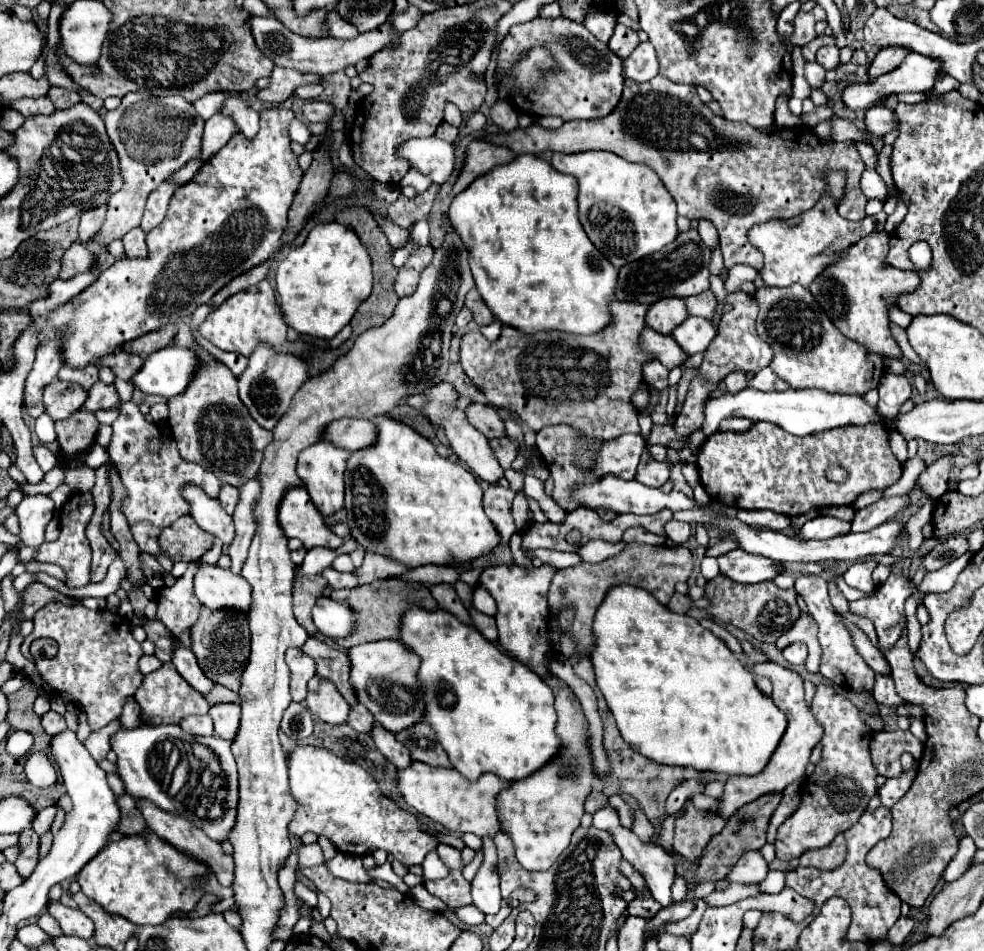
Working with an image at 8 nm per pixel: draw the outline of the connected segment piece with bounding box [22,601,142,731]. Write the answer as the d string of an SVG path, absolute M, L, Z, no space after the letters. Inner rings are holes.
M50 601L34 615L34 631L22 641L22 655L32 659L30 643L38 637L48 637L58 643L58 653L52 659L36 659L36 669L44 681L48 681L60 693L70 693L88 717L92 731L102 729L112 719L120 717L124 699L132 695L142 683L138 659L142 647L132 637L130 623L120 615L106 611L90 611L82 605L64 605L62 601ZM118 651L118 657L110 653Z

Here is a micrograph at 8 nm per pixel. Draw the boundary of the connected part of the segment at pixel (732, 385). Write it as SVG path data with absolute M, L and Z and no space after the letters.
M732 371L730 375L726 375L724 383L726 383L726 389L732 391L732 393L742 391L742 389L746 387L746 373L742 373L742 371Z

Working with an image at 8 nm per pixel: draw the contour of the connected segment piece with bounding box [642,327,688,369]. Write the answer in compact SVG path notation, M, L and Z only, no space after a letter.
M650 327L642 329L642 349L648 351L650 355L654 355L658 361L662 361L662 365L666 365L668 369L682 365L688 359L670 335L656 333Z

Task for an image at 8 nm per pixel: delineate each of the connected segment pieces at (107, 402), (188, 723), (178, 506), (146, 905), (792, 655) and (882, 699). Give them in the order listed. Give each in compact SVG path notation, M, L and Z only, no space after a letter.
M102 381L94 383L88 391L88 399L84 403L84 409L94 413L98 409L112 409L112 407L118 407L120 403L120 397L114 389L114 385L104 385Z
M190 715L180 721L180 727L182 727L182 731L186 731L190 735L212 735L214 733L212 719L208 715L202 715L202 717Z
M128 401L122 407L120 417L114 421L112 429L114 429L114 435L112 435L112 441L108 445L108 453L110 453L110 459L112 461L118 461L120 477L122 477L126 489L128 489L128 495L126 495L126 499L122 503L122 511L128 517L132 535L134 535L136 543L140 545L140 551L142 553L156 555L158 561L160 561L160 565L162 565L162 569L166 573L170 573L172 561L160 553L160 549L158 549L158 537L156 535L164 527L168 527L170 523L174 523L180 515L186 515L188 513L188 503L180 497L182 483L188 483L188 481L190 483L196 483L210 497L218 497L218 491L220 491L222 483L220 483L220 479L216 475L212 475L210 471L202 469L200 465L186 463L178 455L178 449L176 449L174 439L168 439L158 453L150 453L146 449L146 441L148 441L150 435L154 437L158 429L156 429L154 423L148 423L144 419L144 415L138 411L138 405L134 401Z
M146 831L146 835L124 835L118 843L108 843L96 859L90 859L86 867L78 873L78 883L82 887L82 893L100 903L108 913L116 913L132 921L134 925L160 925L166 921L174 911L190 913L196 903L204 895L216 895L218 899L232 897L232 889L226 889L214 879L214 871L206 867L204 863L198 863L198 859L190 859L190 855L182 855L182 851L174 851L170 843L162 843L152 831Z
M792 643L790 647L786 647L782 651L782 655L792 667L800 667L800 665L804 665L804 661L808 657L808 649L806 649L804 643Z
M876 675L876 679L874 679L874 695L876 695L876 701L880 705L888 705L888 707L908 705L898 697L898 693L894 689L894 681L892 681L890 675Z

